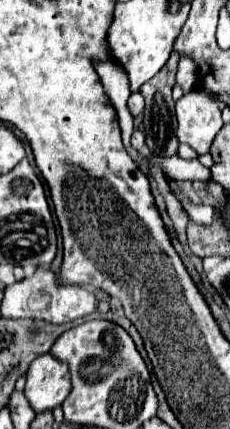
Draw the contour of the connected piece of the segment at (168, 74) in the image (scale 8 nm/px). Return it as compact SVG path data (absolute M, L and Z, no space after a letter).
M172 51L168 63L164 65L164 71L158 71L150 81L140 87L140 93L146 99L146 109L144 109L144 133L146 133L146 145L150 147L152 153L160 157L170 157L176 155L178 149L178 139L176 139L176 113L174 113L174 101L172 101L172 87L174 87L174 75L176 75L176 65L178 65L180 55Z

